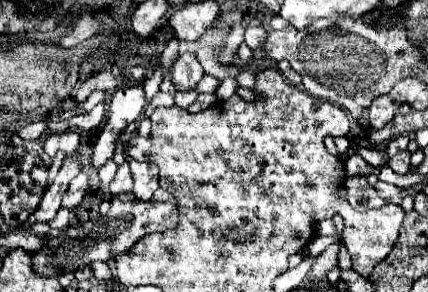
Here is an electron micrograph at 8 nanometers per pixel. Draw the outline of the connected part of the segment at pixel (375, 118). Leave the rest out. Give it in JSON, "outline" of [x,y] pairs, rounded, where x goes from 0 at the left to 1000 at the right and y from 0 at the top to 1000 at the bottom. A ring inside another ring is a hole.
{"outline":[[[902,336],[893,342],[874,342],[864,356],[864,432],[874,432],[879,445],[893,445],[911,411],[916,411],[916,370],[907,370],[907,349]]]}

